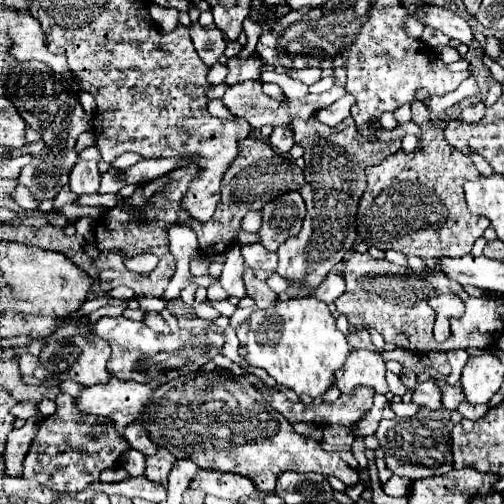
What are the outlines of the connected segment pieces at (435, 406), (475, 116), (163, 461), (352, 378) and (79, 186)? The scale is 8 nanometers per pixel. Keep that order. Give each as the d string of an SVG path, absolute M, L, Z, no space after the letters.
M429 379L425 383L417 383L417 387L413 391L413 403L417 403L423 409L429 409L429 411L441 411L441 395L439 395L439 389L433 379Z
M478 102L467 108L461 113L461 119L468 123L478 122L485 114L485 106L483 102Z
M159 447L159 451L153 455L153 457L147 457L145 461L145 477L153 483L159 483L159 485L167 485L167 479L169 479L169 473L175 465L175 457L171 455L169 449L165 447Z
M351 351L345 365L335 373L341 393L353 393L353 389L365 385L381 395L389 391L385 381L385 361L375 351Z
M77 161L71 169L69 189L75 195L95 193L99 189L99 169L97 161Z

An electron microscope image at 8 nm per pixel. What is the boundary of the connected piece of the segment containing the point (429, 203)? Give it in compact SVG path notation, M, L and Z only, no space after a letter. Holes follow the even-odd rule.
M413 101L411 109L413 123L423 129L423 151L415 155L399 151L383 163L365 169L367 189L359 201L357 235L381 251L393 249L421 259L467 255L473 243L490 227L487 218L471 215L465 205L463 183L479 175L475 175L469 159L447 145L443 130L433 125L421 101ZM433 169L443 175L433 175Z

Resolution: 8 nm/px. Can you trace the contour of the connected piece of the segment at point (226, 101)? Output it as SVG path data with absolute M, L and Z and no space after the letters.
M245 81L241 85L235 85L233 89L227 89L223 95L223 105L237 117L243 117L253 129L261 129L263 125L271 125L271 127L289 127L293 123L293 119L303 119L309 121L313 117L313 113L325 105L331 105L335 99L339 99L341 95L345 95L343 87L333 87L325 93L319 95L305 95L303 99L287 99L287 101L275 101L271 97L267 97L261 91L261 81Z

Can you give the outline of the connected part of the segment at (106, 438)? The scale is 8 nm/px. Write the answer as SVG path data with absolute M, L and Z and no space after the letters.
M57 395L57 411L41 421L41 429L31 443L23 461L23 478L37 479L53 491L83 491L89 483L99 481L101 471L119 463L121 453L129 447L127 441L105 419L83 415L77 411L71 395Z

